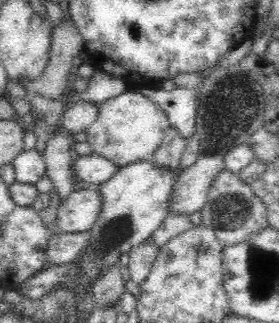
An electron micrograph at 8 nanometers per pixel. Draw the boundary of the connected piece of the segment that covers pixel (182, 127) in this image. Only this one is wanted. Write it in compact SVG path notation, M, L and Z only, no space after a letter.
M139 87L136 89L149 97L161 110L165 111L171 127L182 136L189 138L196 130L196 106L198 91L181 87L173 90Z

